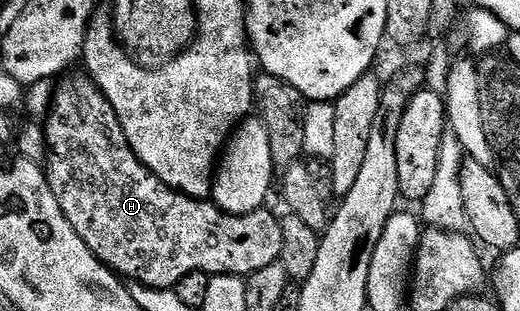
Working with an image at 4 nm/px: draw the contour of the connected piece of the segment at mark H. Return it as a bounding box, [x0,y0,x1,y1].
[45,75,281,290]

